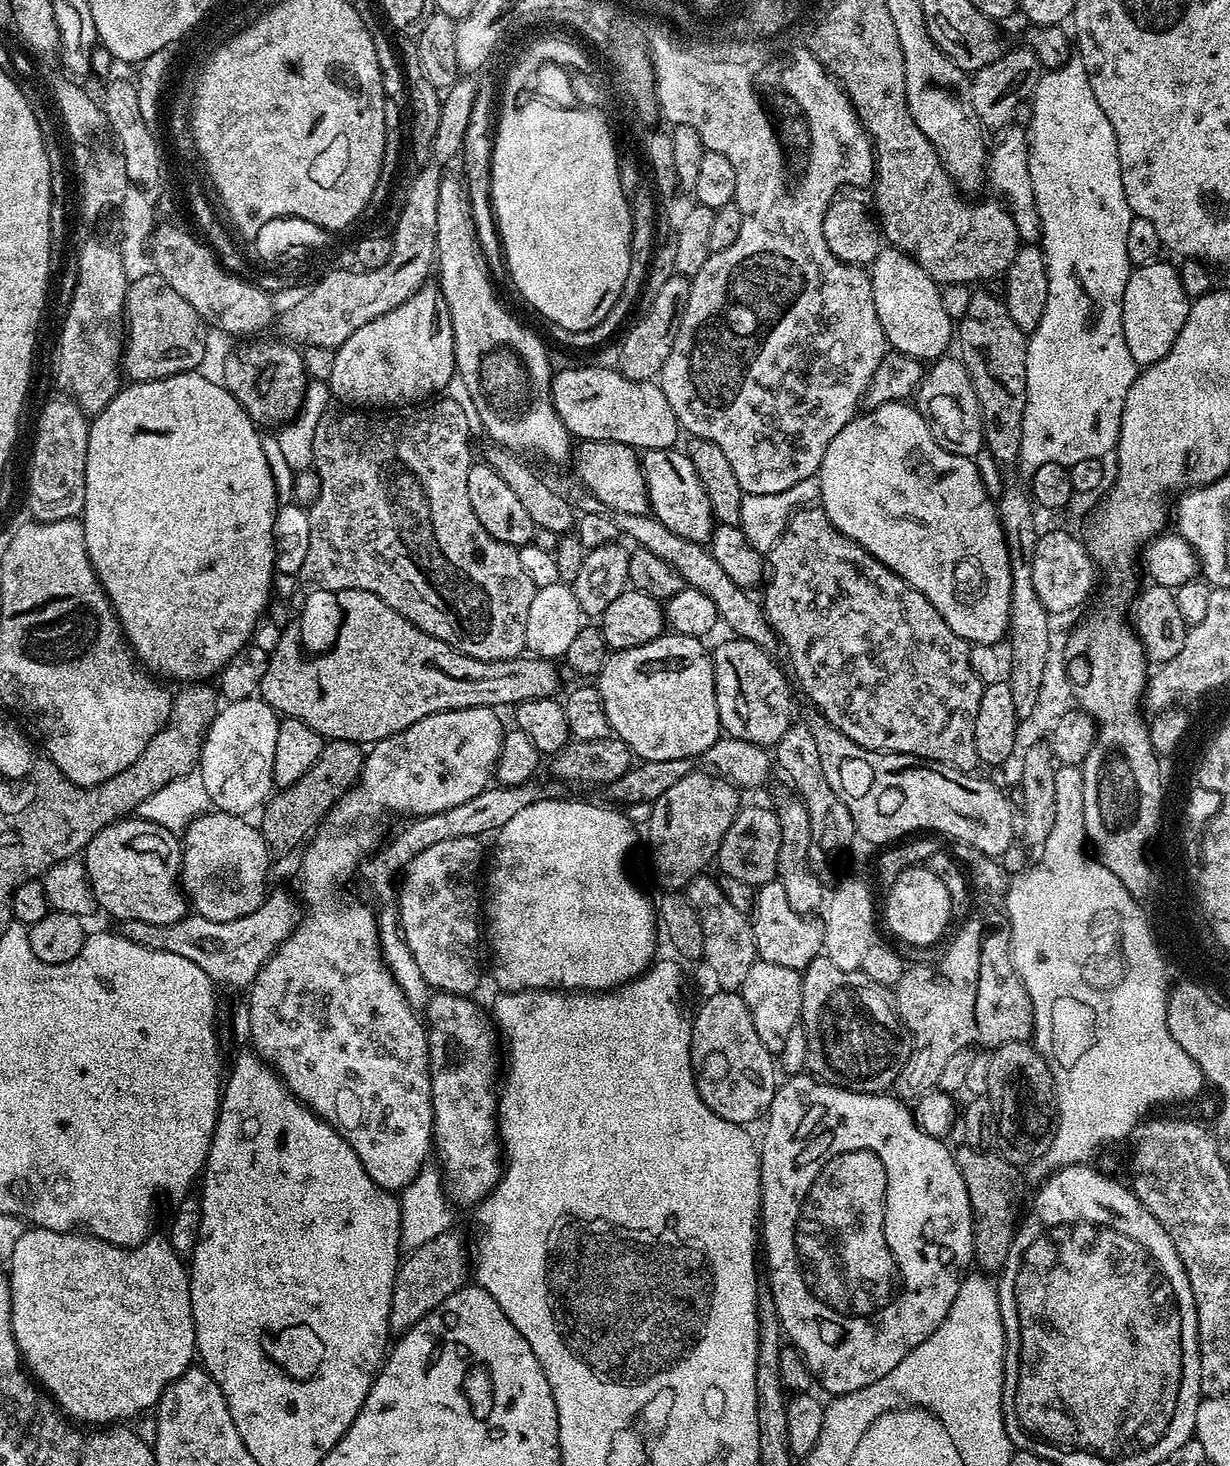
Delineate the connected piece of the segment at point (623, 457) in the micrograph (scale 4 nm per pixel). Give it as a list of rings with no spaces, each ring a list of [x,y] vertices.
[[[581,440],[575,445],[576,476],[587,491],[605,504],[609,513],[649,515],[644,466],[637,449],[622,442]]]

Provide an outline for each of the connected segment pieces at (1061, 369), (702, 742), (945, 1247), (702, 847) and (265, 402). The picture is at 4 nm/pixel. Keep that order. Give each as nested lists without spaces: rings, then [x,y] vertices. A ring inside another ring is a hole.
[[[1073,54],[1062,66],[1049,68],[1036,83],[1036,89],[1030,97],[1032,117],[1028,119],[1028,165],[1030,166],[1030,182],[1034,182],[1034,198],[1038,202],[1038,218],[1042,222],[1039,247],[1044,250],[1046,274],[1048,275],[1048,293],[1046,294],[1046,310],[1042,310],[1042,322],[1028,336],[1026,350],[1026,410],[1022,414],[1022,446],[1018,468],[1024,471],[1025,477],[1032,477],[1038,466],[1046,466],[1046,462],[1073,464],[1085,458],[1104,458],[1115,449],[1120,437],[1122,426],[1122,410],[1126,406],[1126,394],[1130,394],[1130,386],[1134,386],[1138,375],[1138,366],[1134,358],[1130,358],[1130,350],[1126,350],[1126,334],[1122,334],[1122,294],[1126,294],[1126,282],[1132,272],[1133,265],[1126,254],[1126,234],[1130,231],[1132,211],[1126,202],[1126,190],[1122,186],[1122,166],[1118,158],[1118,138],[1114,138],[1114,126],[1110,126],[1110,118],[1098,106],[1098,98],[1094,98],[1094,90],[1090,90],[1090,82],[1086,74],[1086,66],[1079,54]]]
[[[665,634],[654,642],[646,642],[646,646],[634,646],[633,648],[615,649],[604,660],[604,665],[598,677],[598,687],[602,706],[606,710],[606,718],[610,722],[614,736],[621,739],[629,747],[633,757],[640,760],[653,760],[654,762],[665,761],[666,758],[678,758],[679,760],[692,760],[703,757],[705,752],[714,746],[716,740],[721,739],[722,729],[718,718],[718,702],[716,701],[716,687],[714,686],[714,670],[712,669],[712,657],[709,649],[704,649],[705,641],[695,636],[678,636]]]
[[[792,1074],[785,1080],[788,1081],[785,1084],[783,1081],[777,1087],[774,1094],[774,1102],[767,1110],[766,1121],[768,1120],[768,1129],[764,1132],[764,1141],[761,1139],[758,1144],[760,1154],[760,1218],[758,1228],[762,1233],[763,1255],[764,1252],[768,1255],[768,1280],[772,1283],[768,1284],[770,1285],[770,1291],[777,1306],[777,1316],[780,1319],[780,1327],[783,1329],[783,1335],[804,1356],[804,1361],[806,1361],[809,1370],[814,1374],[815,1383],[819,1387],[821,1384],[826,1391],[832,1392],[828,1394],[831,1394],[833,1397],[845,1396],[854,1390],[862,1390],[866,1386],[878,1382],[878,1378],[886,1378],[886,1374],[890,1374],[890,1370],[894,1370],[894,1366],[898,1366],[898,1362],[902,1362],[902,1358],[906,1358],[906,1354],[910,1354],[914,1350],[914,1346],[922,1346],[922,1342],[926,1342],[926,1338],[930,1338],[934,1334],[934,1330],[938,1330],[938,1326],[942,1326],[946,1314],[950,1314],[950,1306],[954,1306],[954,1298],[960,1289],[960,1281],[964,1279],[966,1273],[969,1271],[968,1263],[971,1265],[974,1260],[970,1198],[966,1194],[966,1182],[962,1182],[962,1174],[956,1165],[956,1157],[953,1149],[943,1139],[926,1134],[923,1128],[920,1127],[913,1109],[909,1105],[907,1108],[904,1105],[907,1103],[903,1099],[897,1098],[892,1094],[881,1094],[879,1092],[851,1092],[850,1089],[839,1088],[836,1084],[823,1083],[811,1074]]]
[[[693,770],[686,774],[686,778],[678,778],[662,798],[651,802],[651,812],[646,823],[648,829],[648,844],[652,847],[652,868],[656,871],[656,880],[664,890],[683,890],[690,882],[690,878],[701,875],[708,863],[715,861],[720,855],[722,838],[726,838],[726,830],[739,814],[742,801],[741,793],[735,784],[731,784],[722,776],[711,770]]]
[[[244,342],[241,348],[236,348],[224,360],[224,377],[222,383],[229,394],[246,410],[246,414],[257,426],[264,424],[276,424],[283,426],[293,423],[301,413],[305,405],[305,396],[310,383],[306,370],[304,369],[304,358],[299,347],[288,342],[280,344],[264,344],[259,348],[256,344]]]

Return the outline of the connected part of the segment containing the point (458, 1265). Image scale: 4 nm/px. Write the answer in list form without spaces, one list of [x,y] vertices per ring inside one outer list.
[[[456,1230],[439,1232],[438,1238],[430,1238],[430,1242],[411,1249],[401,1259],[400,1267],[396,1270],[388,1319],[389,1329],[396,1334],[409,1332],[423,1316],[446,1302],[450,1294],[465,1287],[469,1280],[470,1248],[464,1245],[463,1238]]]

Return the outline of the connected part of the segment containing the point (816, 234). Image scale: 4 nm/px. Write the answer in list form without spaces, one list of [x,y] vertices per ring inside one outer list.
[[[664,30],[664,31],[666,31],[666,32],[656,32],[656,33],[654,33],[654,34],[653,34],[653,32],[652,32],[652,33],[651,33],[651,35],[649,35],[649,36],[648,36],[648,46],[649,46],[649,50],[650,50],[650,52],[651,52],[651,53],[652,53],[652,69],[653,69],[653,70],[654,70],[654,78],[655,78],[655,79],[656,79],[656,97],[657,97],[657,98],[658,98],[658,102],[659,102],[659,103],[660,103],[660,115],[661,115],[661,117],[663,117],[663,119],[664,119],[664,120],[665,120],[665,121],[666,121],[666,120],[667,120],[667,119],[668,119],[668,120],[669,120],[669,122],[670,122],[670,123],[669,123],[669,125],[672,125],[672,126],[675,126],[675,125],[677,125],[677,124],[685,124],[685,125],[686,125],[686,126],[690,126],[690,127],[691,127],[691,128],[692,128],[692,129],[693,129],[693,130],[694,130],[694,131],[695,131],[695,132],[697,132],[697,134],[698,134],[698,138],[702,138],[702,142],[703,142],[703,143],[704,143],[704,146],[705,146],[705,149],[707,149],[707,151],[709,151],[709,152],[717,152],[717,153],[718,153],[718,154],[726,154],[726,159],[728,159],[728,161],[730,161],[730,162],[731,162],[731,164],[733,164],[733,165],[734,165],[734,178],[735,178],[735,179],[736,179],[736,199],[735,199],[735,201],[734,201],[734,202],[735,202],[735,203],[736,203],[736,205],[737,205],[737,206],[738,206],[738,210],[742,210],[742,230],[741,230],[741,231],[740,231],[740,233],[739,233],[739,234],[738,234],[738,239],[736,239],[736,241],[734,241],[734,243],[733,243],[733,244],[731,244],[731,245],[730,245],[730,246],[726,246],[726,250],[718,250],[718,251],[717,251],[717,252],[714,252],[714,253],[712,253],[712,255],[711,255],[711,256],[709,256],[709,258],[708,258],[708,261],[707,261],[707,262],[706,262],[706,266],[702,266],[702,270],[698,270],[698,274],[697,274],[697,275],[696,275],[696,276],[694,276],[694,277],[691,277],[691,282],[692,282],[692,285],[691,285],[691,286],[690,286],[690,298],[689,298],[689,299],[688,299],[688,301],[687,301],[687,302],[686,302],[686,306],[685,306],[685,307],[684,307],[684,313],[683,313],[683,314],[681,314],[681,315],[680,315],[680,325],[679,325],[679,326],[678,326],[678,334],[677,334],[677,335],[676,335],[676,337],[675,337],[675,338],[674,338],[674,346],[673,346],[673,347],[672,347],[672,349],[671,349],[671,350],[670,350],[670,358],[666,358],[666,362],[665,362],[665,363],[664,363],[664,365],[663,365],[663,366],[662,366],[662,370],[661,370],[661,371],[660,371],[660,374],[659,374],[659,377],[658,377],[658,383],[659,383],[659,385],[660,385],[660,389],[661,389],[661,390],[662,390],[662,394],[666,394],[666,402],[670,402],[670,410],[674,410],[674,414],[675,414],[675,415],[676,415],[676,421],[678,421],[678,423],[680,423],[680,426],[681,426],[681,429],[683,429],[683,431],[684,431],[684,432],[685,432],[685,433],[687,433],[687,435],[688,435],[688,436],[689,436],[689,437],[692,437],[692,438],[706,438],[706,439],[707,439],[707,440],[709,440],[709,441],[710,441],[710,442],[714,442],[714,446],[719,446],[719,447],[720,447],[720,449],[721,449],[721,450],[723,450],[723,452],[724,452],[724,453],[726,453],[726,459],[727,459],[727,460],[728,460],[728,461],[729,461],[729,462],[730,462],[730,466],[731,466],[731,468],[732,468],[732,469],[733,469],[733,470],[734,470],[734,478],[738,478],[738,486],[739,486],[739,487],[740,487],[740,489],[742,489],[742,491],[743,491],[743,492],[745,492],[745,494],[747,494],[747,495],[750,495],[750,496],[773,496],[773,495],[774,495],[774,494],[782,494],[782,490],[790,490],[790,486],[798,486],[798,482],[802,482],[802,481],[803,481],[803,480],[805,480],[805,479],[806,479],[806,478],[810,478],[810,477],[811,477],[811,476],[816,476],[816,475],[817,475],[817,473],[819,473],[819,470],[820,470],[820,463],[821,463],[821,462],[822,462],[822,454],[826,454],[826,446],[830,446],[830,441],[832,441],[832,440],[833,440],[833,439],[834,439],[834,434],[838,434],[838,430],[842,430],[842,426],[846,426],[846,422],[850,422],[850,421],[851,421],[851,420],[853,420],[853,419],[854,419],[854,417],[855,417],[855,416],[856,416],[856,415],[858,415],[858,409],[859,409],[859,408],[860,408],[860,407],[861,407],[861,405],[860,405],[860,406],[859,406],[859,404],[860,404],[860,400],[861,400],[861,404],[862,404],[862,401],[863,401],[863,400],[864,400],[864,399],[865,399],[865,396],[866,396],[866,393],[867,393],[867,390],[868,390],[868,387],[869,387],[869,386],[870,386],[870,382],[871,382],[871,381],[872,381],[872,379],[873,379],[873,378],[874,378],[874,370],[878,370],[878,366],[879,366],[879,365],[880,365],[880,363],[881,363],[881,362],[882,362],[882,361],[883,361],[883,360],[884,360],[884,357],[885,357],[885,355],[886,355],[886,353],[887,353],[887,352],[888,352],[888,351],[889,351],[889,348],[890,348],[890,345],[889,345],[889,343],[888,343],[888,341],[887,341],[887,340],[885,340],[885,338],[884,338],[884,331],[883,331],[883,330],[882,330],[882,322],[878,322],[878,310],[874,310],[874,294],[873,294],[873,293],[872,293],[872,277],[871,277],[871,275],[869,275],[869,273],[868,273],[868,272],[867,272],[867,271],[865,271],[865,269],[864,269],[864,268],[863,268],[863,267],[861,267],[861,265],[859,265],[859,264],[847,264],[847,263],[846,263],[846,262],[842,262],[842,261],[841,261],[841,260],[840,260],[840,259],[839,259],[839,258],[837,258],[837,257],[836,257],[836,255],[835,255],[835,254],[834,254],[834,250],[830,250],[830,246],[826,246],[826,234],[822,234],[822,222],[823,222],[823,221],[824,221],[824,219],[825,219],[825,218],[826,218],[826,210],[827,210],[827,209],[828,209],[828,206],[829,206],[829,204],[831,204],[831,203],[832,203],[832,201],[833,201],[833,199],[834,199],[834,197],[835,197],[835,196],[836,196],[836,195],[837,195],[837,193],[839,193],[839,192],[836,192],[836,191],[838,191],[838,190],[839,190],[839,188],[840,188],[840,187],[842,187],[842,186],[843,186],[843,184],[853,184],[853,186],[854,186],[854,187],[856,187],[856,188],[864,188],[864,187],[866,187],[866,186],[867,186],[867,184],[868,184],[868,187],[869,187],[869,185],[871,185],[871,184],[872,184],[872,183],[873,183],[873,180],[874,180],[874,177],[875,177],[875,175],[876,175],[876,154],[875,154],[875,152],[873,152],[873,151],[872,151],[872,137],[871,137],[871,136],[869,136],[869,135],[868,135],[868,131],[867,131],[867,130],[865,130],[865,128],[864,128],[864,123],[863,123],[863,122],[861,122],[861,121],[860,121],[860,116],[859,116],[859,115],[858,115],[858,113],[856,113],[856,107],[854,107],[854,105],[852,105],[852,103],[851,103],[851,102],[850,102],[850,98],[849,98],[849,97],[848,97],[848,96],[847,96],[847,95],[846,95],[846,93],[845,93],[845,92],[844,92],[844,89],[843,89],[843,88],[841,88],[841,87],[840,87],[840,85],[839,85],[839,83],[837,83],[837,81],[836,81],[836,80],[835,80],[835,79],[833,79],[833,77],[831,77],[831,76],[829,76],[829,75],[828,75],[828,73],[827,73],[827,72],[825,72],[825,71],[824,71],[824,67],[822,67],[822,66],[821,66],[821,64],[820,64],[820,63],[819,63],[819,62],[818,62],[818,58],[817,58],[817,57],[816,57],[816,56],[815,56],[815,54],[814,54],[814,53],[812,53],[812,52],[811,52],[811,51],[810,51],[810,49],[808,49],[808,47],[806,47],[806,46],[800,46],[800,48],[796,48],[796,49],[794,49],[794,50],[793,50],[793,52],[775,52],[775,50],[774,50],[774,49],[772,49],[772,48],[769,48],[769,47],[772,47],[772,46],[769,46],[769,45],[768,45],[768,44],[767,44],[767,43],[762,43],[762,44],[761,44],[761,45],[760,45],[760,46],[750,46],[750,44],[749,44],[749,43],[743,43],[743,42],[736,42],[736,41],[732,41],[732,40],[723,40],[723,39],[720,39],[720,38],[716,38],[716,39],[715,39],[715,40],[716,40],[716,41],[714,41],[714,42],[713,42],[713,44],[683,44],[683,42],[682,42],[682,41],[680,41],[680,40],[679,40],[679,38],[678,38],[678,37],[680,37],[680,36],[679,36],[679,35],[676,35],[676,34],[673,34],[673,33],[672,33],[672,32],[671,32],[671,31],[668,31],[668,30]]]

